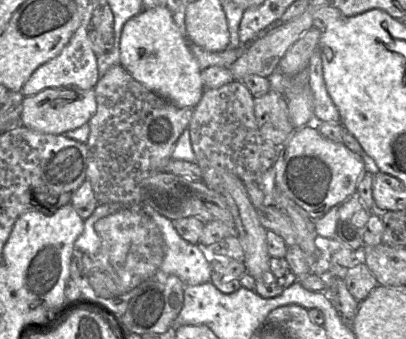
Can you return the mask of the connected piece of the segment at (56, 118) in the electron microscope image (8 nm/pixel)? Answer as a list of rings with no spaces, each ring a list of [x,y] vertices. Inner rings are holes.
[[[76,86],[45,89],[33,96],[26,96],[22,103],[21,125],[44,134],[63,135],[88,124],[97,109],[94,89],[83,90]]]

